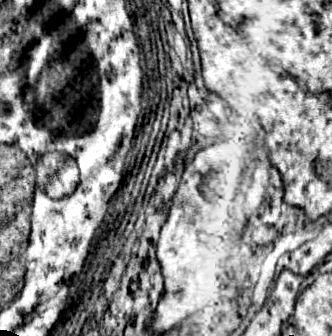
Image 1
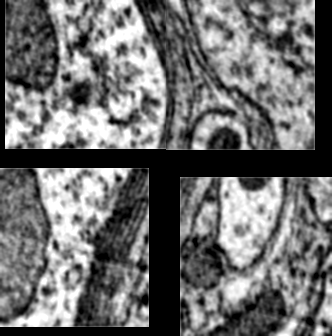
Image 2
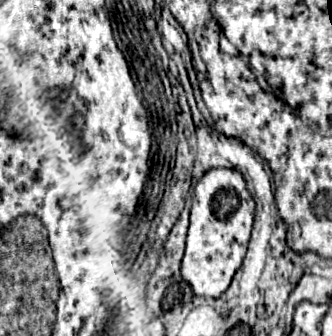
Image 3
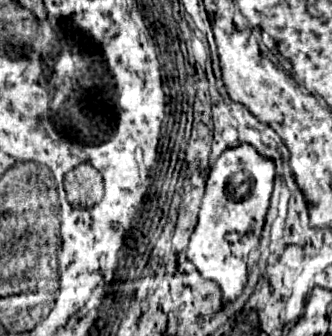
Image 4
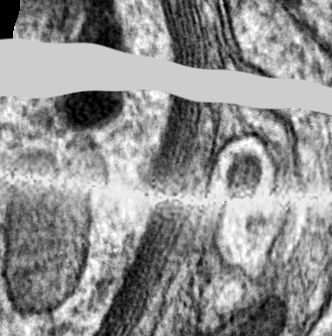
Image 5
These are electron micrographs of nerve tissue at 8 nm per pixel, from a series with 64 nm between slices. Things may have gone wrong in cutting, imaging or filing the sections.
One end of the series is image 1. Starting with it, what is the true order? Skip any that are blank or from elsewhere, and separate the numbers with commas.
1, 4, 5, 3, 2

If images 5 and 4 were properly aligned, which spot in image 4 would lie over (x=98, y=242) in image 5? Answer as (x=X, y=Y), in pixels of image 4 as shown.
(x=72, y=262)

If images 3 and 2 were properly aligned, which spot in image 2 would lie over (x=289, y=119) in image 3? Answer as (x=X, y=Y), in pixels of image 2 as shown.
(x=284, y=65)

